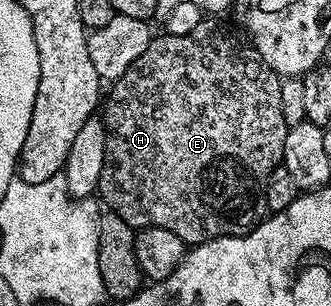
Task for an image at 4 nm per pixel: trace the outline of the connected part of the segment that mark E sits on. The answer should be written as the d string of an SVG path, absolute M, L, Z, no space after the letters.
M155 35L151 39L148 50L144 50L144 54L136 58L136 62L127 70L124 80L146 80L146 88L158 88L158 96L162 96L162 158L158 162L118 162L112 158L112 152L106 152L104 166L100 170L98 179L97 195L102 195L102 200L106 203L105 207L115 212L131 228L141 230L152 227L172 230L172 234L179 236L188 246L204 244L208 240L215 240L221 236L245 236L247 232L257 228L263 220L267 219L266 188L270 184L275 169L283 163L282 151L288 129L284 122L284 106L280 106L282 80L278 73L266 67L261 59L249 60L244 53L225 48L218 36L161 35Z

